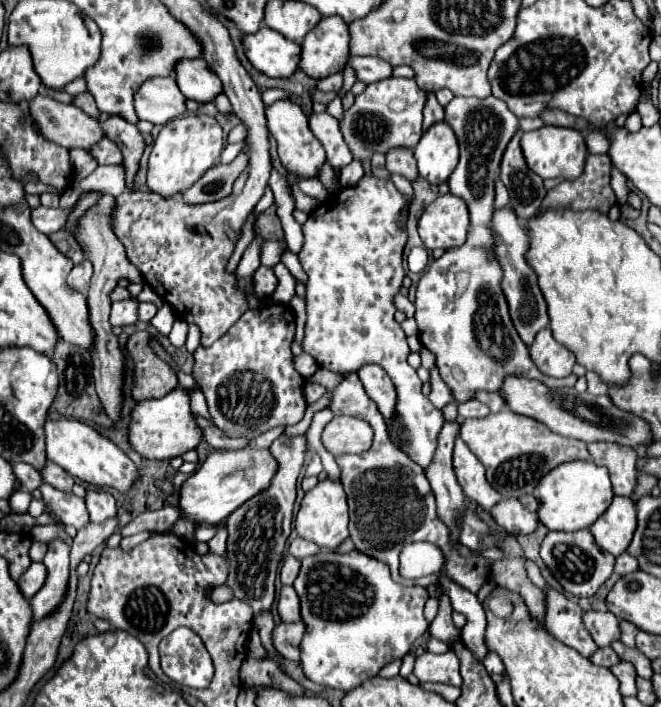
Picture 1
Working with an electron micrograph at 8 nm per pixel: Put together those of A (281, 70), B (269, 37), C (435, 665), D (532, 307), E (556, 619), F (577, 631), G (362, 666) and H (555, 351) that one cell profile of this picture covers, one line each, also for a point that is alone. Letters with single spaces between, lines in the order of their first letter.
A B
C
D
E F
G
H

